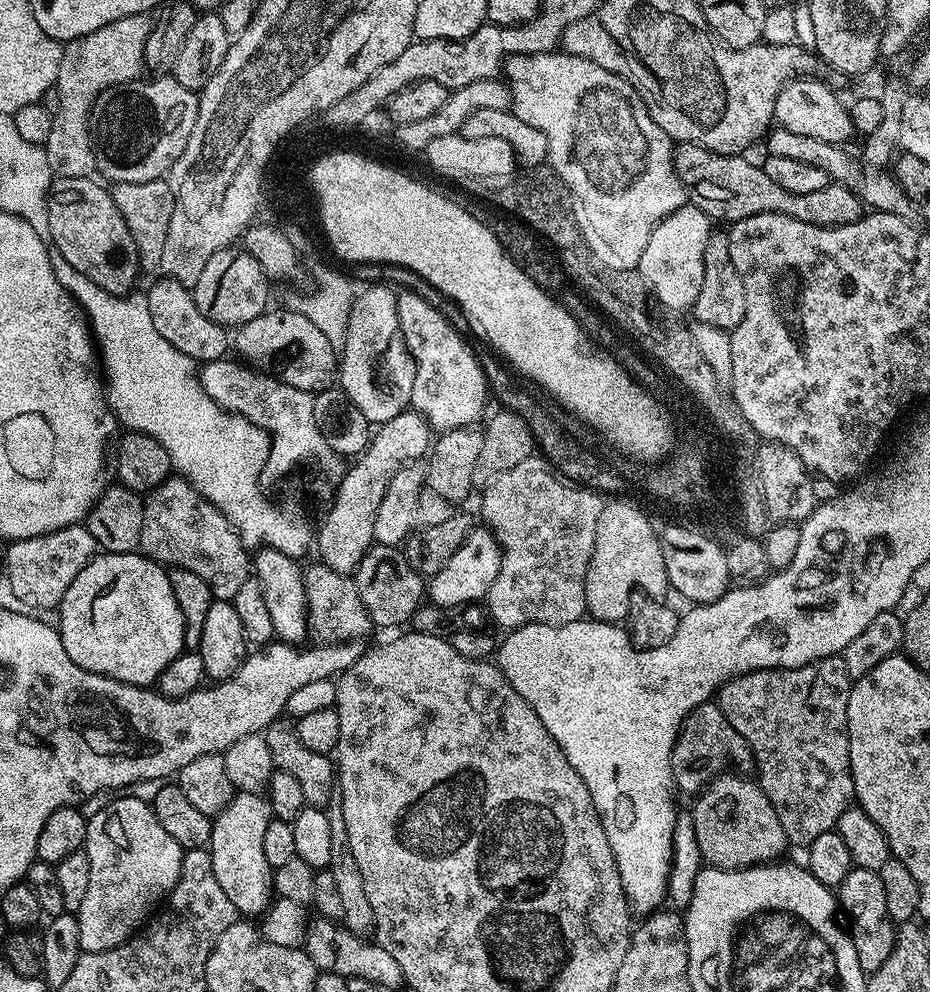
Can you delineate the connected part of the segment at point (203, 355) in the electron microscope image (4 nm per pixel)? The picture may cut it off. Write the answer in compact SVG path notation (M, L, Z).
M159 278L146 289L150 322L158 329L158 334L170 342L170 346L178 346L182 354L191 360L207 362L223 360L230 352L230 332L218 322L210 322L202 310L198 310L196 299L192 297L192 289L182 286L177 280Z

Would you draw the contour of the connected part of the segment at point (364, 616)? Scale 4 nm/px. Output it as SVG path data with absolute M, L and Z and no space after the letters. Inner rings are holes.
M313 562L304 568L304 585L308 603L308 630L317 636L320 644L342 644L346 640L364 640L374 625L362 598L358 598L358 586L351 575L330 570L330 566Z

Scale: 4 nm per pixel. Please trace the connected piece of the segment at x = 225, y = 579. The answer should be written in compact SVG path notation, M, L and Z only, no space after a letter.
M173 474L162 481L157 488L143 497L143 502L139 551L168 568L191 570L192 573L198 574L198 578L202 578L202 582L206 582L206 586L210 586L215 599L232 601L242 582L250 578L250 552L231 522L190 481L179 474Z

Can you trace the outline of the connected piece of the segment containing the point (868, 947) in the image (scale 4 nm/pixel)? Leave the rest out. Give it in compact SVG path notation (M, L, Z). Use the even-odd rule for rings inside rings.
M853 866L850 874L846 874L846 878L842 878L840 883L838 908L846 921L846 931L854 942L858 966L862 966L865 974L876 972L890 958L891 951L895 948L897 934L897 925L886 910L886 890L882 887L879 872Z

